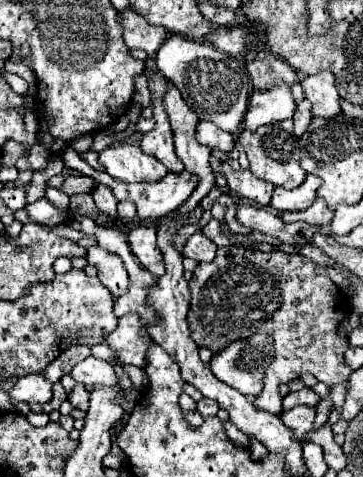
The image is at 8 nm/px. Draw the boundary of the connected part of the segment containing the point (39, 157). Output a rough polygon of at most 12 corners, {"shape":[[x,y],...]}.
{"shape":[[38,143],[32,145],[30,165],[32,171],[46,167],[50,155]]}

